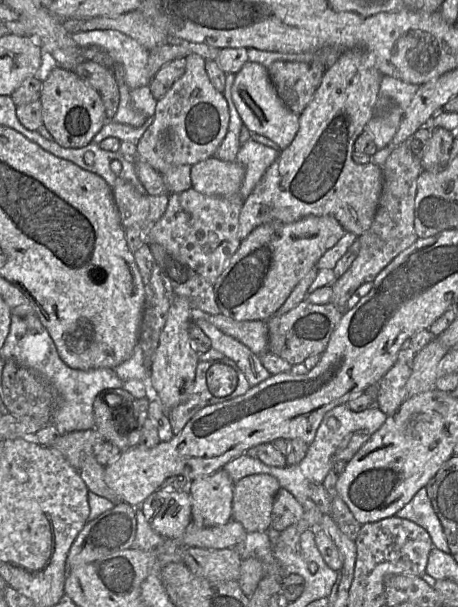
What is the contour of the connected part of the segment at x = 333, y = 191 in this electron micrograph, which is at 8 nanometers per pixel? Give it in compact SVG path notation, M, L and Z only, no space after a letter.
M348 50L341 53L337 61L327 67L321 83L317 88L312 100L307 107L299 114L299 130L291 144L279 152L278 158L268 167L261 180L254 187L252 192L243 199L239 213L239 237L246 238L256 227L266 223L292 223L307 216L330 215L336 218L346 231L352 232L357 237L366 232L374 219L383 187L383 173L380 166L372 161L366 164L357 163L353 159L354 143L357 137L364 131L367 123L376 113L376 103L379 98L380 83L382 75L376 68L371 55L362 50Z

